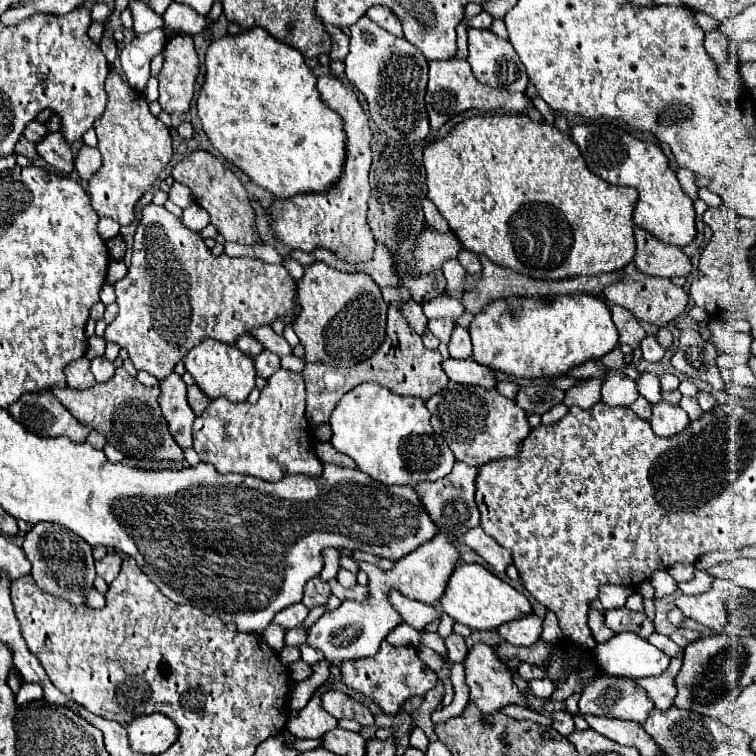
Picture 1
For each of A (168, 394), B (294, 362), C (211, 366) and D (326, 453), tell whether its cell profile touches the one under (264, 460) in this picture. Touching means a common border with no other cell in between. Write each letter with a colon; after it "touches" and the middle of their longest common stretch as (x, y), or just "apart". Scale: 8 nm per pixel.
A: touches (191, 432)
B: touches (290, 369)
C: touches (228, 399)
D: touches (316, 454)

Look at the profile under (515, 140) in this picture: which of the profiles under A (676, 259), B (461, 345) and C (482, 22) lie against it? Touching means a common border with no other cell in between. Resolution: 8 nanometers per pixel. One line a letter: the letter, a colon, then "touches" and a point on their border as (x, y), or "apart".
A: touches (635, 245)
B: apart
C: apart

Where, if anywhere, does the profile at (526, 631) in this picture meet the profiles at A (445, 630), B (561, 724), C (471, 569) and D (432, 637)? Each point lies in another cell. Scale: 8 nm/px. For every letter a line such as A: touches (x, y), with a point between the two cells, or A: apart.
A: apart
B: apart
C: touches (513, 620)
D: apart

